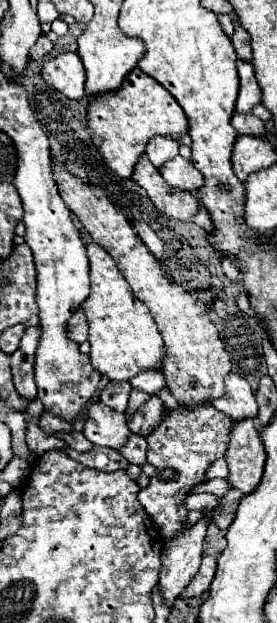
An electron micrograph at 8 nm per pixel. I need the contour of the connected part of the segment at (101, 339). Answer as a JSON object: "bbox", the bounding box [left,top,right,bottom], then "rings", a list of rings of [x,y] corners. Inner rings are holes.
{"bbox":[81,244,165,380],"rings":[[[87,244],[87,256],[91,262],[91,294],[81,308],[89,322],[89,356],[93,368],[109,380],[131,380],[139,370],[159,370],[165,350],[147,306],[133,296],[113,258],[99,244]]]}

